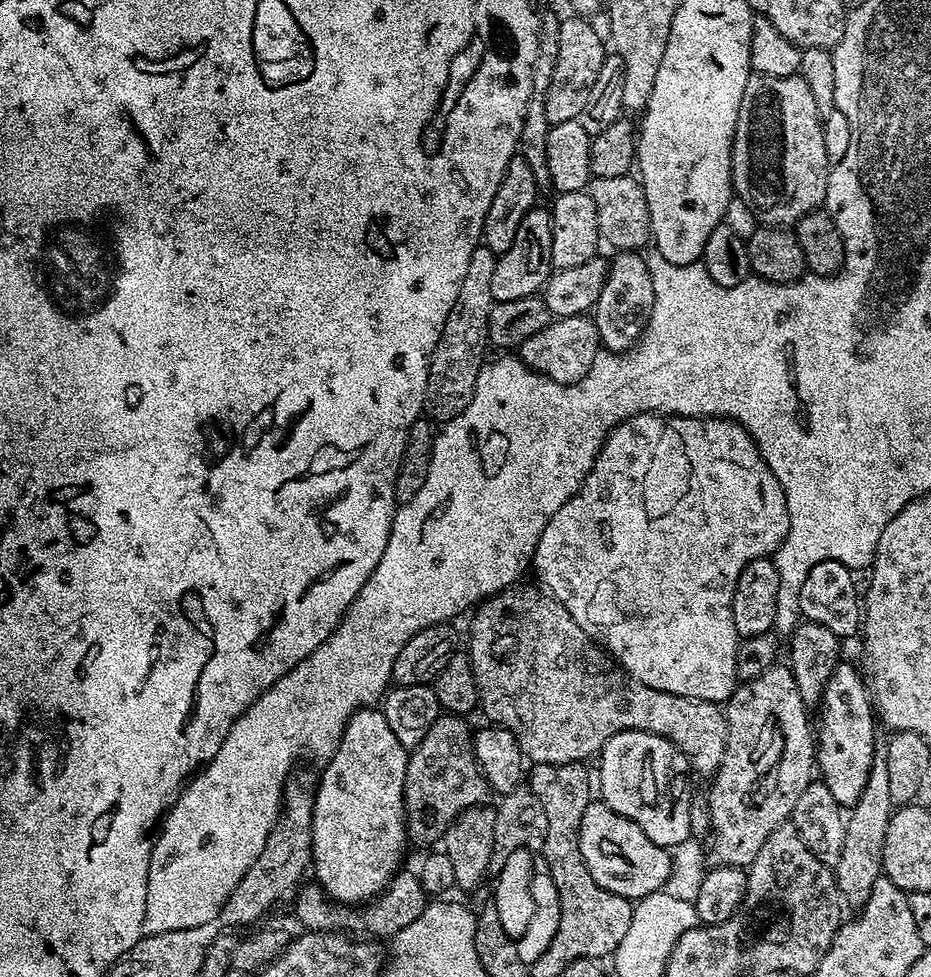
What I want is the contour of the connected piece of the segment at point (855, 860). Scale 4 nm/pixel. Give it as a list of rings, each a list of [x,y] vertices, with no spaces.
[[[877,739],[874,746],[874,762],[870,766],[870,778],[866,778],[866,790],[862,790],[862,798],[847,813],[846,838],[842,842],[842,855],[838,857],[836,885],[845,905],[853,904],[859,910],[870,898],[870,890],[874,890],[874,882],[884,870],[882,850],[886,846],[886,826],[890,826],[890,818],[894,811],[894,803],[890,796],[889,770],[886,767],[888,740]]]

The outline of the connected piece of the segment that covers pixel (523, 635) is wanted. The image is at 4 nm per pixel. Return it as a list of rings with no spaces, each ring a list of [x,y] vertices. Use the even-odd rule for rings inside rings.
[[[513,586],[497,592],[496,595],[488,597],[471,613],[472,625],[468,628],[468,649],[466,655],[472,669],[474,670],[474,678],[478,686],[478,694],[480,695],[479,707],[484,708],[484,712],[489,716],[493,725],[510,730],[510,734],[514,734],[514,738],[520,747],[520,753],[525,756],[532,764],[579,764],[588,762],[588,759],[595,757],[604,751],[606,742],[610,742],[610,738],[614,738],[623,732],[649,732],[655,736],[661,736],[670,741],[683,756],[688,760],[688,767],[693,773],[696,772],[705,778],[711,778],[716,775],[720,764],[724,761],[726,754],[726,734],[728,733],[728,717],[725,709],[719,704],[712,704],[709,700],[691,700],[690,698],[682,698],[678,694],[670,694],[662,690],[654,690],[650,686],[646,686],[642,682],[638,682],[630,673],[624,671],[592,637],[588,636],[582,626],[578,626],[578,622],[574,622],[574,618],[566,610],[566,606],[562,606],[558,601],[549,596],[547,591],[536,588],[520,588],[521,586]]]

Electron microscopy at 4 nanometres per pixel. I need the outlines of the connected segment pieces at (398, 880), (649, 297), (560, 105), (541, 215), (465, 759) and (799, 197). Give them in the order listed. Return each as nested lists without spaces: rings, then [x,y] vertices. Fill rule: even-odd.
[[[401,870],[378,895],[373,896],[359,910],[353,910],[351,907],[329,900],[316,884],[301,887],[295,895],[295,900],[296,916],[302,924],[300,926],[309,931],[335,932],[339,930],[344,934],[367,933],[372,938],[391,938],[397,936],[402,930],[406,930],[406,926],[410,926],[410,922],[414,922],[414,918],[422,914],[422,910],[430,903],[430,896],[424,891],[419,875],[415,871]]]
[[[617,251],[613,256],[608,266],[606,282],[602,286],[602,294],[598,294],[594,319],[598,326],[601,345],[609,352],[627,352],[640,341],[648,329],[650,314],[654,310],[654,282],[650,282],[648,261],[639,251]]]
[[[575,14],[569,17],[569,20],[564,18],[560,21],[557,62],[545,94],[545,114],[549,126],[579,120],[582,110],[586,110],[586,101],[590,98],[590,90],[594,90],[594,82],[598,79],[606,55],[605,37],[596,33],[593,21]]]
[[[547,207],[532,208],[522,218],[510,250],[499,253],[494,275],[490,281],[490,294],[493,301],[514,302],[514,298],[537,295],[554,269],[550,258],[550,238],[552,237],[552,213]]]
[[[441,714],[434,722],[434,726],[430,726],[430,730],[426,730],[426,738],[422,738],[422,742],[418,742],[418,746],[411,749],[408,757],[408,765],[406,766],[406,782],[404,783],[404,826],[408,830],[409,841],[416,844],[432,844],[441,839],[445,830],[448,829],[453,822],[456,821],[457,816],[461,816],[468,808],[479,808],[489,803],[488,799],[494,796],[492,787],[488,785],[488,780],[480,773],[480,767],[476,765],[476,752],[472,749],[472,742],[474,739],[473,729],[468,729],[469,721],[465,717],[457,716],[455,714]]]
[[[753,74],[748,77],[746,90],[742,93],[742,106],[738,110],[738,122],[736,123],[736,136],[732,139],[732,187],[735,195],[740,197],[755,212],[755,217],[764,226],[795,226],[803,216],[817,211],[823,205],[828,189],[828,174],[830,163],[826,156],[826,147],[823,141],[822,117],[818,105],[814,102],[814,94],[810,94],[810,86],[806,86],[804,79],[799,76],[787,76],[786,78],[774,78]]]

